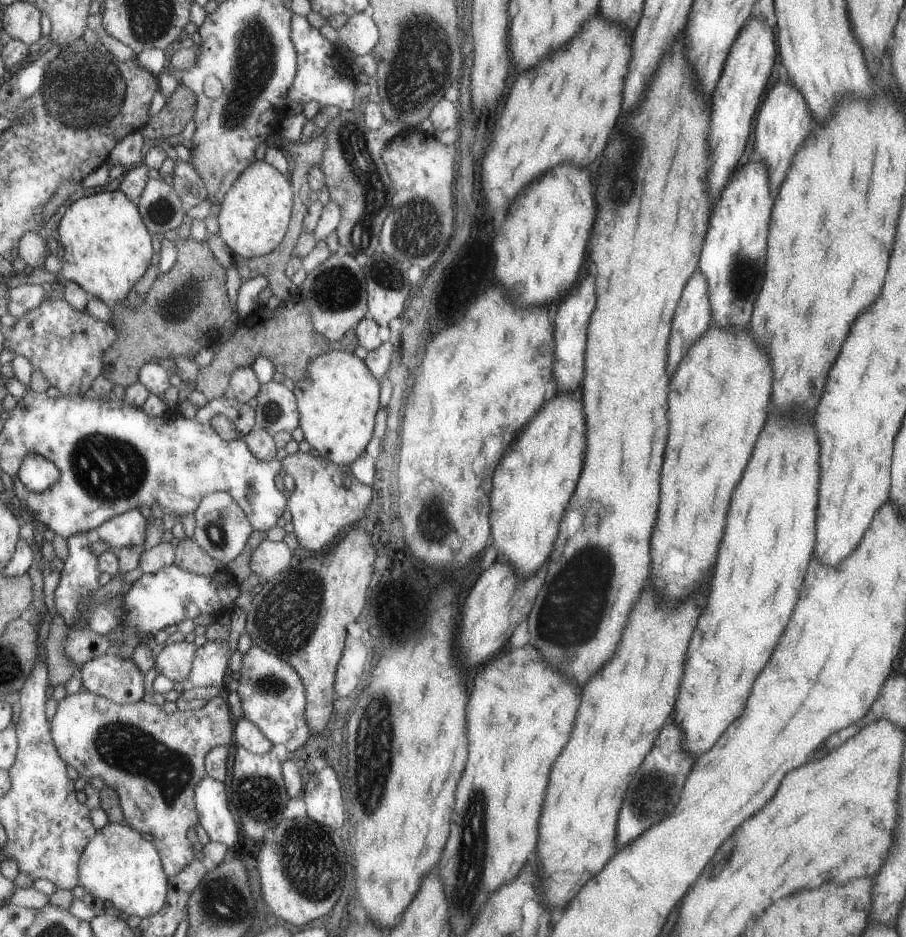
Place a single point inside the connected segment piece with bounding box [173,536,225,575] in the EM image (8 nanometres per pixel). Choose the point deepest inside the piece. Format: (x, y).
(189, 556)

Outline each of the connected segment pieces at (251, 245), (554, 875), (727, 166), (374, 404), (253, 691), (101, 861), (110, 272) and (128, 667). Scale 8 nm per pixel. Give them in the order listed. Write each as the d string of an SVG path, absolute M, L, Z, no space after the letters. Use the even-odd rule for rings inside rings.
M255 161L217 206L220 210L219 235L232 250L233 256L251 260L277 248L288 230L292 198L292 188L286 176L265 161Z
M708 580L684 604L656 602L654 594L646 588L646 592L642 592L638 608L634 608L634 616L630 616L630 628L626 628L626 636L622 636L616 658L606 668L602 668L602 672L598 672L592 682L584 686L578 726L574 728L571 740L565 745L562 760L558 756L553 765L552 776L549 776L546 808L541 814L542 840L538 840L536 852L533 854L538 866L542 866L542 888L546 888L546 900L550 900L550 908L554 910L562 910L618 850L616 830L620 806L632 778L636 776L638 766L644 762L644 756L650 752L658 732L666 722L666 716L672 712L672 704L676 700L680 676L684 670L686 648L698 616L706 608L706 596Z
M758 10L748 19L737 36L729 53L729 59L726 60L724 75L710 102L712 105L710 116L714 118L714 136L710 136L710 152L714 152L714 172L710 172L710 196L714 196L716 201L725 191L740 156L744 154L744 148L752 132L754 114L758 108L761 108L760 96L766 90L774 66L774 56L776 56L774 34L766 26L766 18Z
M330 351L315 357L305 380L295 382L299 426L308 444L335 464L355 462L374 432L374 416L380 408L380 382L368 366L352 353Z
M252 646L242 660L240 686L237 692L242 702L244 718L255 723L272 745L284 745L296 751L308 740L307 694L301 676L288 661Z
M110 823L86 848L81 863L82 891L88 891L107 905L141 919L157 915L169 893L169 877L152 840L128 824Z
M121 189L84 196L69 208L59 230L66 249L61 278L75 281L106 304L124 302L130 288L151 266L154 250L150 232L136 202L130 201Z
M109 653L88 662L82 672L85 689L95 694L109 697L122 705L143 701L145 674L132 658Z

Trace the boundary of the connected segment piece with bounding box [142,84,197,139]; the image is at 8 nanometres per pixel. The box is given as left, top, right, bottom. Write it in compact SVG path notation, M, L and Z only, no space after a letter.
M182 84L166 101L160 113L142 128L142 133L148 139L168 139L181 134L186 125L195 117L197 110L196 96Z

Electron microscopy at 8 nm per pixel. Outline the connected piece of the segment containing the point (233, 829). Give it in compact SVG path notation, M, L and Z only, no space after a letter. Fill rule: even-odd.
M206 776L197 785L196 808L201 828L208 833L211 841L223 843L230 849L238 842L240 828L232 816L224 783Z

